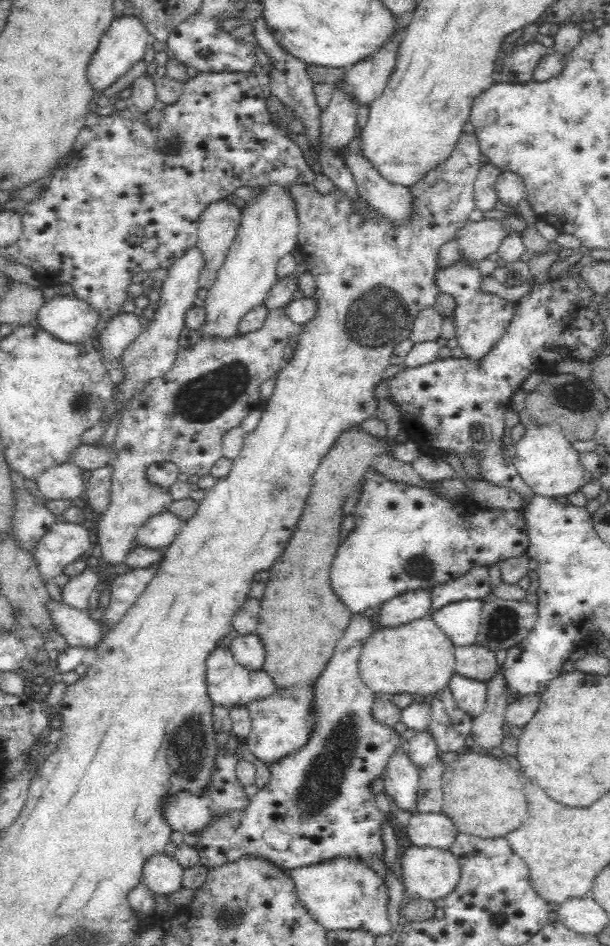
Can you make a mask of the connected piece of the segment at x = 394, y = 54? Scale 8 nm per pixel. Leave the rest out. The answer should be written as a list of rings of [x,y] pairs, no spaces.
[[[412,13],[393,18],[393,33],[374,51],[345,71],[349,92],[360,104],[372,103],[384,91],[390,75],[394,72],[404,30],[410,24]]]

